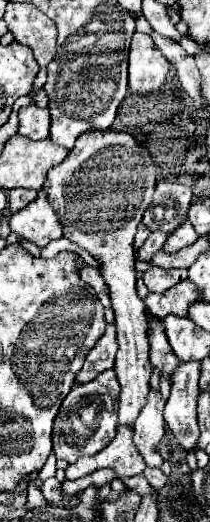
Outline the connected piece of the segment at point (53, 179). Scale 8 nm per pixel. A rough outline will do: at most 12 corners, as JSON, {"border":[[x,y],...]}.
{"border":[[84,132],[44,190],[64,238],[102,264],[116,312],[118,418],[150,392],[134,234],[156,168],[140,142]]}

